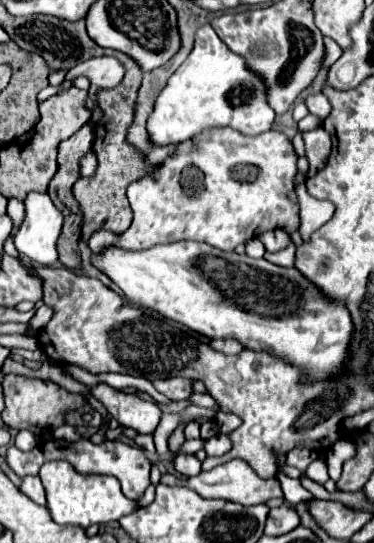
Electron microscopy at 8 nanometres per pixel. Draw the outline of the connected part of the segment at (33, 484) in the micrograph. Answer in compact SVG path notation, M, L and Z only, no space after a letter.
M24 478L20 490L28 498L32 498L32 502L36 502L38 506L46 506L46 492L44 492L44 486L42 486L40 478Z

